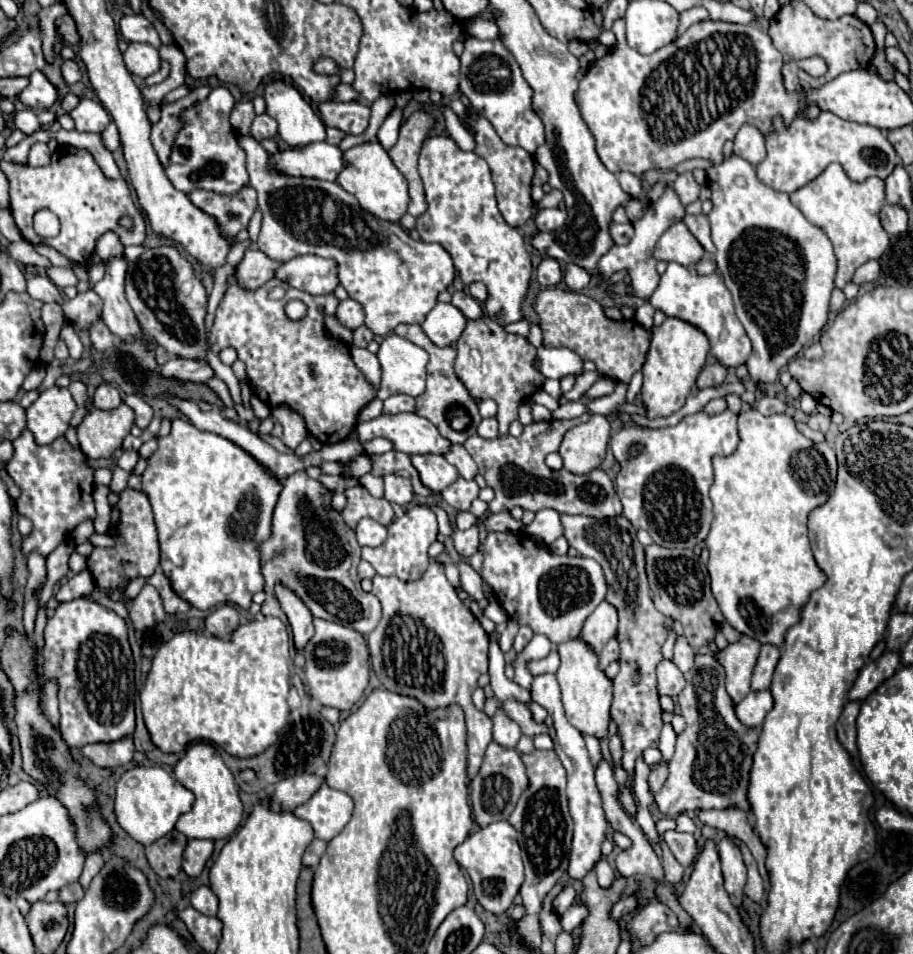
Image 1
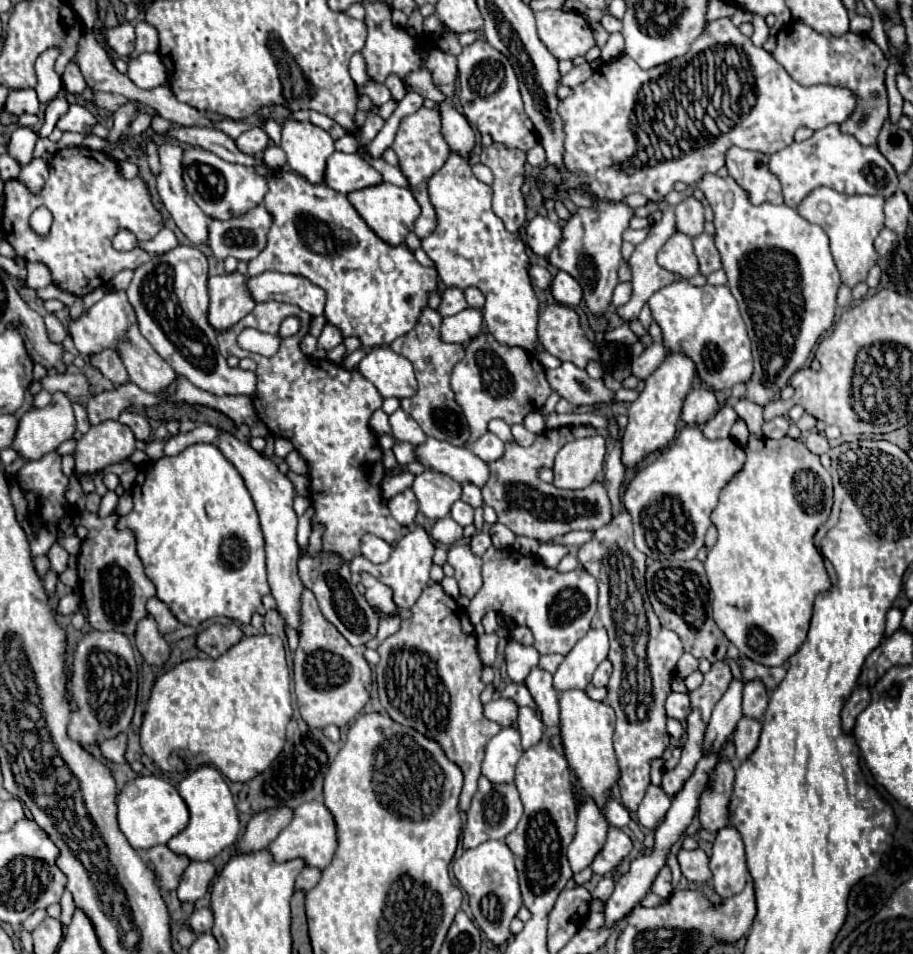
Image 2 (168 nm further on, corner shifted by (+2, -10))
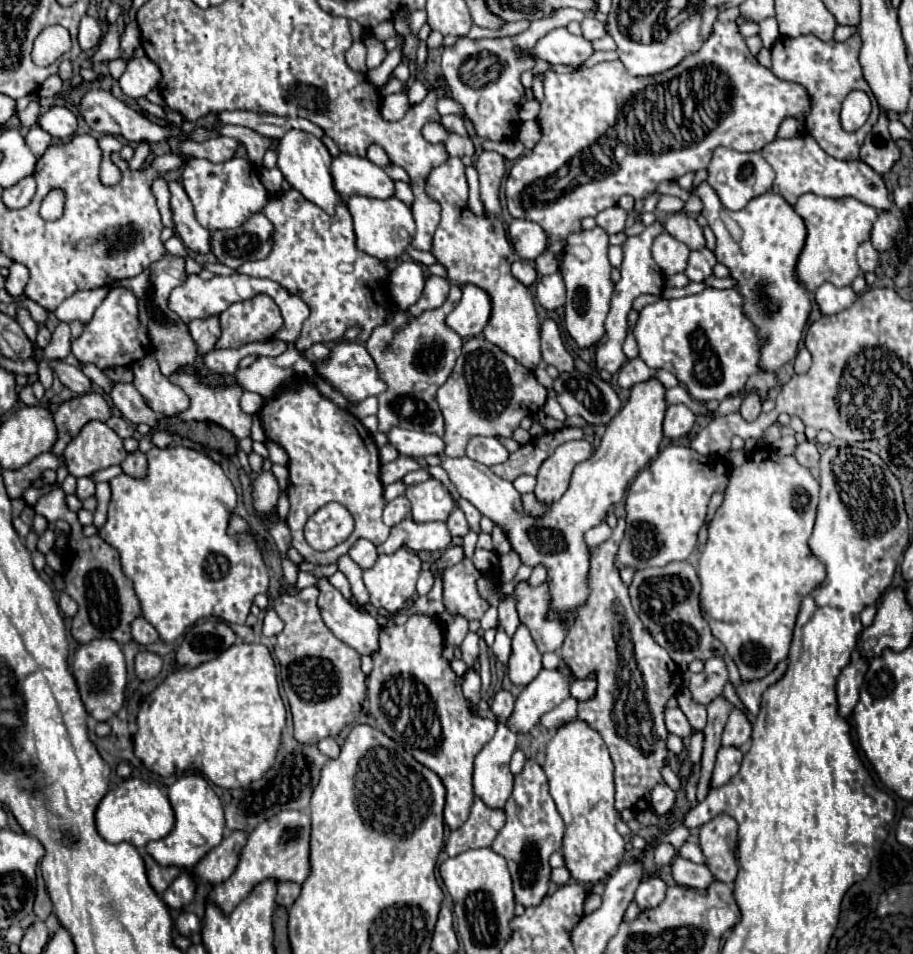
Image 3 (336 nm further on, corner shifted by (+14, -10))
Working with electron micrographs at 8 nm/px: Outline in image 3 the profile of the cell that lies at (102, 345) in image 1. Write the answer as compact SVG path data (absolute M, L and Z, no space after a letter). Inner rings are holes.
M114 382L110 390L110 398L114 406L122 412L122 416L132 424L148 424L152 428L156 426L156 414L146 406L140 392L132 384Z

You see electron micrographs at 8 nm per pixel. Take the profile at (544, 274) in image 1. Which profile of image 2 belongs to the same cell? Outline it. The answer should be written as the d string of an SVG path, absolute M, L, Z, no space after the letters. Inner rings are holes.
M532 264L532 266L528 268L528 274L530 274L532 284L534 284L534 286L538 286L538 288L548 288L548 286L550 286L550 282L552 282L550 272L548 272L546 268L538 266L538 264Z

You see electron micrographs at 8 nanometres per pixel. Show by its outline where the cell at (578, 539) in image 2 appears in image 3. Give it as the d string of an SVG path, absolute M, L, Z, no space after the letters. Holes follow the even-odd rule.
M602 522L602 524L598 524L598 526L594 526L594 528L590 528L588 532L586 532L586 536L584 536L584 540L586 540L586 544L590 546L590 548L594 548L594 546L598 546L598 544L602 544L604 540L608 540L610 538L610 526L606 524L606 522Z

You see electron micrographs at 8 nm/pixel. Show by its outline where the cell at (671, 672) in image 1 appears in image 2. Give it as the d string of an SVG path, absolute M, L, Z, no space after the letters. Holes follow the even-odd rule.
M670 692L666 698L666 712L670 718L678 722L686 722L686 716L690 714L690 700L686 694Z

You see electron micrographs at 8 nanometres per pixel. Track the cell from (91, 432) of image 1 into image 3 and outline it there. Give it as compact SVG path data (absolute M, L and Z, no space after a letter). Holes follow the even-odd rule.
M88 422L64 450L66 468L72 476L92 476L96 470L120 464L126 458L122 438L104 422Z

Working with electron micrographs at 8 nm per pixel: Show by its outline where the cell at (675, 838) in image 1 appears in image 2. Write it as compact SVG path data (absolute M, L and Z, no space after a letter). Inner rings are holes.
M702 848L696 850L680 850L678 862L682 868L682 874L688 882L708 882L712 878L712 872L708 868L708 856Z

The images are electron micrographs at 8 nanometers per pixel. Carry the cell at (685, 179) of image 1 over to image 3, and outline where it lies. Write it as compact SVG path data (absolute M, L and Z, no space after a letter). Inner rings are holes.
M674 212L674 214L668 214L668 218L664 222L664 228L666 228L668 234L672 234L680 242L684 242L690 250L704 248L702 228L698 226L696 218L686 216L684 212Z

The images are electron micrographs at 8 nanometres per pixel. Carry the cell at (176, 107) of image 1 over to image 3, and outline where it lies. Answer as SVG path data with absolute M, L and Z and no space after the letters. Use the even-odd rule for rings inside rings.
M172 180L168 182L168 188L170 188L170 210L174 220L174 232L184 242L186 248L200 254L210 252L210 232L206 232L206 228L202 228L194 220L194 210L182 184Z

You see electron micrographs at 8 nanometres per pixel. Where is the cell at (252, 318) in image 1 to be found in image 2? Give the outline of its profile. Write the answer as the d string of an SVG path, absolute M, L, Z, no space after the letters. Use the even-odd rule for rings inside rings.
M286 302L256 304L254 310L236 326L218 334L218 344L224 356L248 356L258 364L254 408L268 430L272 430L276 436L288 438L310 468L308 490L314 508L312 524L324 526L322 550L334 552L342 556L342 560L350 562L360 554L360 540L364 534L374 534L388 544L402 536L402 526L382 504L380 484L386 476L386 468L382 464L378 436L368 424L372 412L378 410L382 402L378 390L366 378L362 378L362 374L348 372L328 360L312 360L300 352L300 340L308 334L310 320L312 318L298 306ZM288 316L300 318L300 330L290 338L282 338L280 350L272 358L246 352L236 344L236 336L248 326L260 332L278 334L282 320Z

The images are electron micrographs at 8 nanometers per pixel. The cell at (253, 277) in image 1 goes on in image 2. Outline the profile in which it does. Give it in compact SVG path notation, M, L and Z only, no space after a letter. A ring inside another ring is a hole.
M232 272L228 276L210 276L208 278L208 322L216 332L232 328L256 306L250 292L246 290L246 276Z

